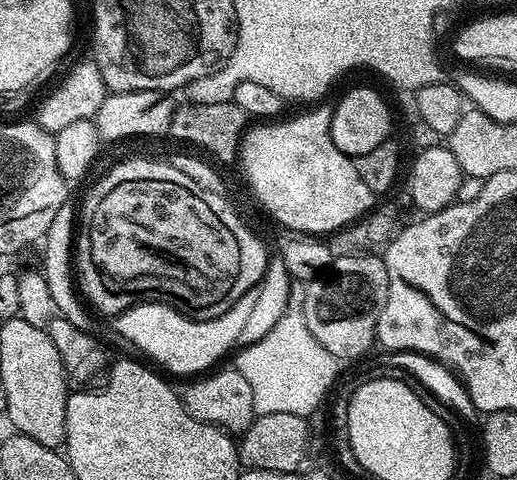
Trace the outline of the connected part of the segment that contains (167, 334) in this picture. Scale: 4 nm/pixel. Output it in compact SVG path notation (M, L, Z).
M139 301L134 304L130 308L126 308L125 311L117 314L113 319L112 324L114 324L114 328L117 334L124 338L126 341L134 344L142 353L146 354L157 367L162 366L164 369L174 373L174 374L188 374L187 376L196 376L206 371L209 371L212 367L209 364L208 360L208 326L202 326L202 328L198 328L198 320L190 320L182 312L176 311L173 307L168 304L160 304L154 301Z

